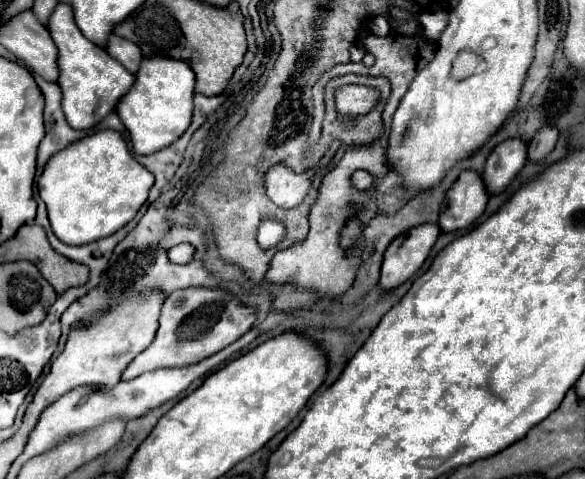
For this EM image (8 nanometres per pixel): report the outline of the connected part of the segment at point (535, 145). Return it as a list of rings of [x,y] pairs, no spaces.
[[[554,125],[542,127],[542,129],[534,135],[534,139],[528,143],[528,159],[532,159],[532,161],[542,161],[542,159],[552,151],[556,139],[558,139],[558,129],[556,129]]]

